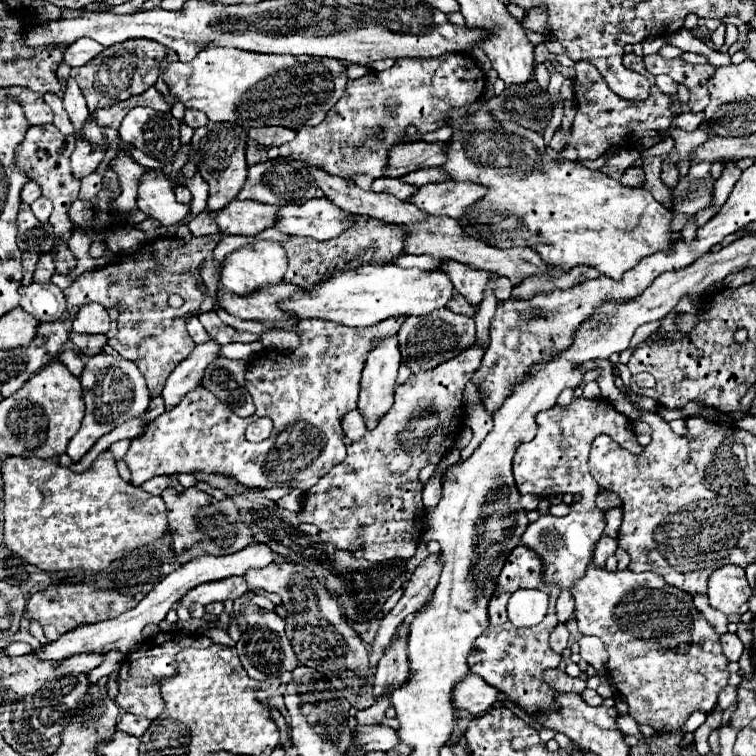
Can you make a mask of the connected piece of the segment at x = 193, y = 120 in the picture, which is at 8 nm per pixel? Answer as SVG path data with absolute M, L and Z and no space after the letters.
M186 109L184 123L186 123L188 127L192 127L192 129L198 129L198 127L206 125L208 119L206 119L206 115L202 115L202 111L190 111L190 109Z

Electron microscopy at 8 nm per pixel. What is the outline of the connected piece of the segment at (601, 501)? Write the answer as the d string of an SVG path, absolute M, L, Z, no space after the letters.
M606 491L598 493L598 497L596 497L596 507L598 507L598 509L606 511L608 507L616 507L616 505L622 505L620 499L618 499L618 495L614 495L614 493L606 493Z

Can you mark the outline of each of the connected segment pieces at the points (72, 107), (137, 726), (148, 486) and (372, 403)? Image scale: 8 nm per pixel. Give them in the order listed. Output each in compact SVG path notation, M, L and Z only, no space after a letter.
M68 79L68 85L66 85L66 91L64 91L64 109L74 125L74 133L78 139L82 139L82 129L90 117L90 111L86 107L86 101L80 93L80 87L76 85L74 79Z
M124 713L122 719L118 721L116 729L118 731L124 731L128 735L134 735L134 737L142 737L146 733L148 725L150 725L150 721L146 717L136 717L132 713Z
M154 477L154 479L146 481L146 483L142 483L142 489L146 493L152 493L152 495L160 495L166 487L174 487L172 477Z
M386 335L386 339L378 339L378 345L368 353L362 383L360 383L360 399L358 409L366 415L366 427L374 429L380 417L394 403L394 383L398 375L402 355L398 351L398 337Z

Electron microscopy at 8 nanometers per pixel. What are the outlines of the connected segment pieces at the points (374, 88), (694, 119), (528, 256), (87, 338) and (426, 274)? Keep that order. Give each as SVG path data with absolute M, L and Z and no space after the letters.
M446 53L434 59L396 59L394 67L386 71L372 71L360 79L348 81L346 93L342 99L328 111L322 123L314 127L300 127L294 141L280 147L280 153L290 159L298 159L306 165L320 167L330 175L338 175L342 179L352 179L354 175L370 175L384 177L386 175L386 153L392 145L398 145L406 139L406 129L414 125L418 133L430 133L446 125L446 119L452 109L468 109L478 95L484 93L484 71L478 63L464 53Z
M680 113L674 119L674 125L678 129L684 129L684 131L694 131L694 129L698 129L700 121L702 121L702 115L700 113Z
M430 217L426 223L406 227L406 233L408 233L406 253L414 253L414 255L428 253L434 257L456 259L460 263L474 267L474 269L486 269L486 271L494 271L498 275L504 275L512 281L512 285L518 285L528 275L542 273L540 265L544 265L544 263L542 263L542 259L538 259L538 255L534 251L530 251L530 247L510 247L510 249L490 247L488 243L482 243L482 241L466 235L466 231L462 231L462 225L450 217Z
M72 333L70 339L78 347L78 351L88 355L88 357L102 353L102 349L104 349L104 345L108 341L106 335L76 335L76 333Z
M360 265L358 269L346 271L326 279L318 291L306 295L294 295L292 299L282 301L280 305L294 313L298 319L328 319L348 327L368 327L378 321L396 315L428 315L434 309L446 307L452 299L454 285L446 271L420 271L420 269L402 269L398 265Z

